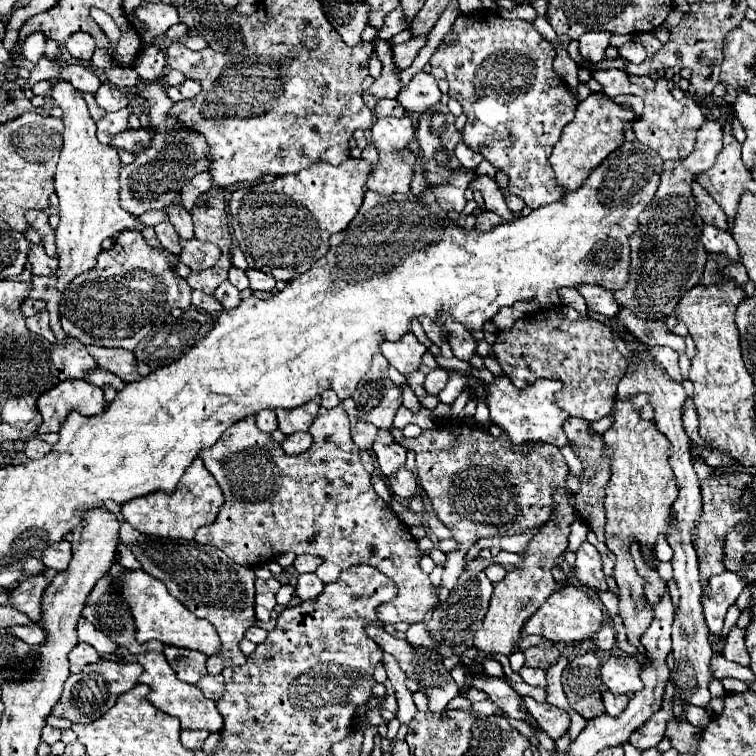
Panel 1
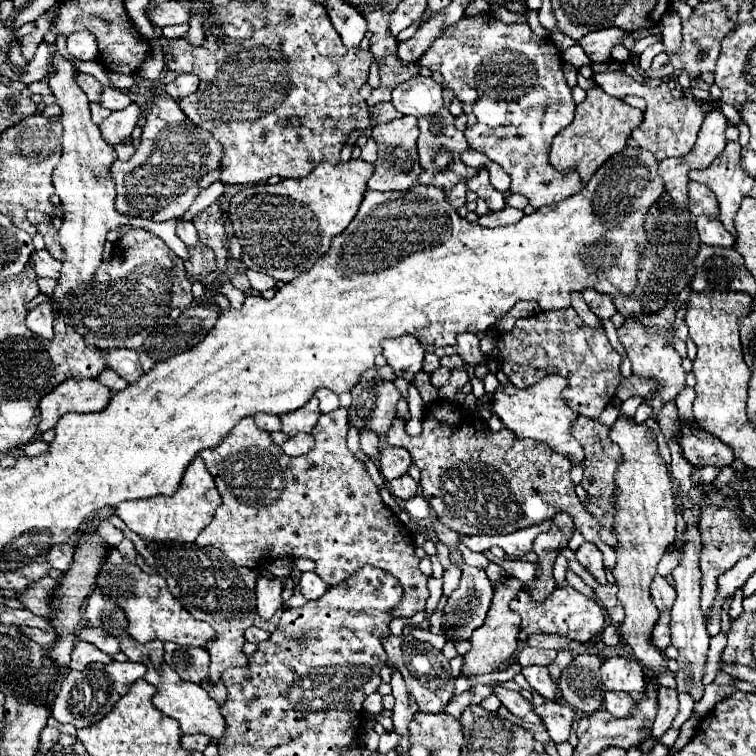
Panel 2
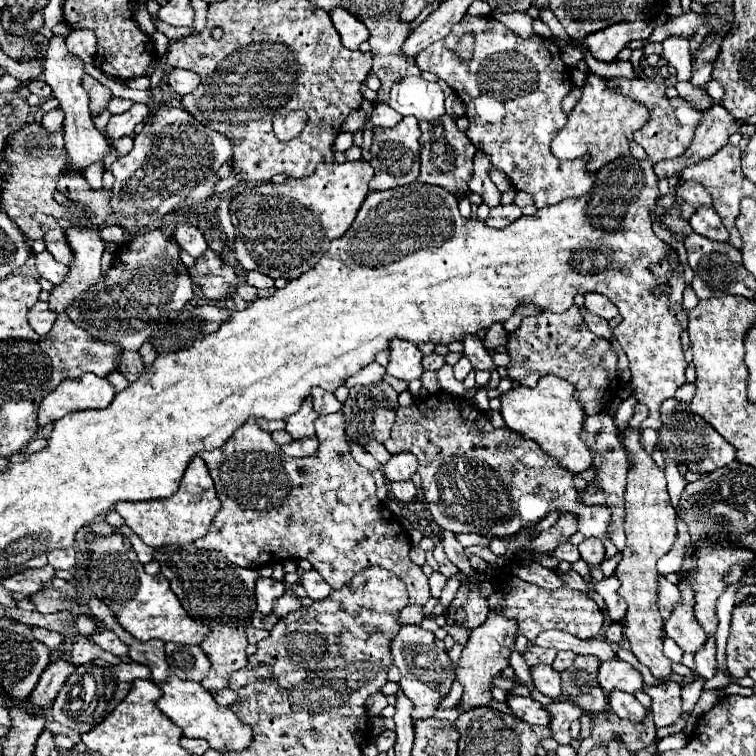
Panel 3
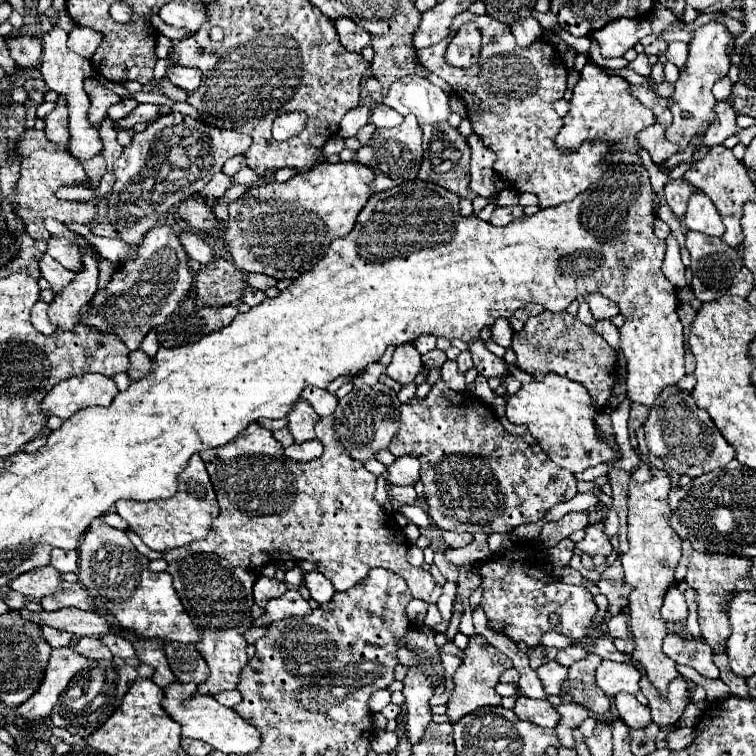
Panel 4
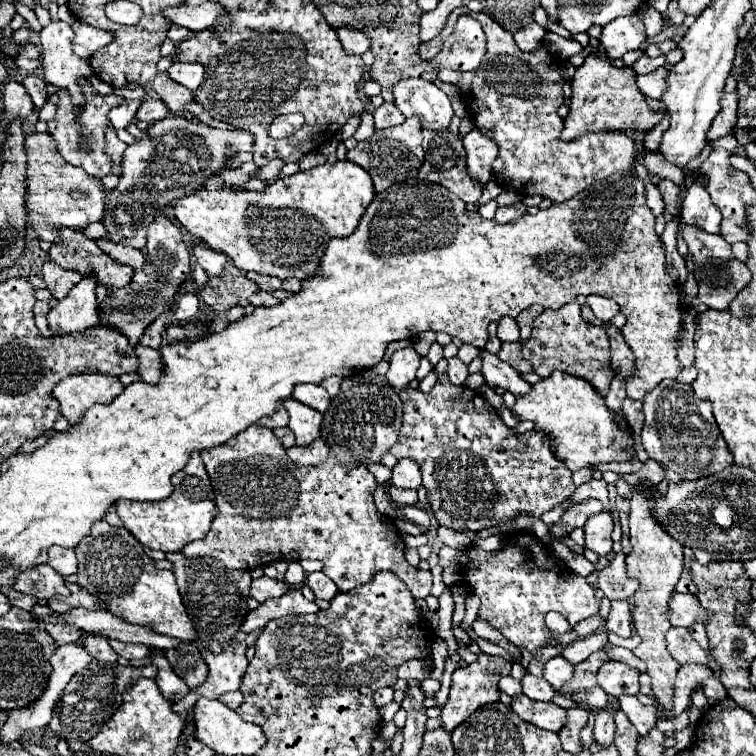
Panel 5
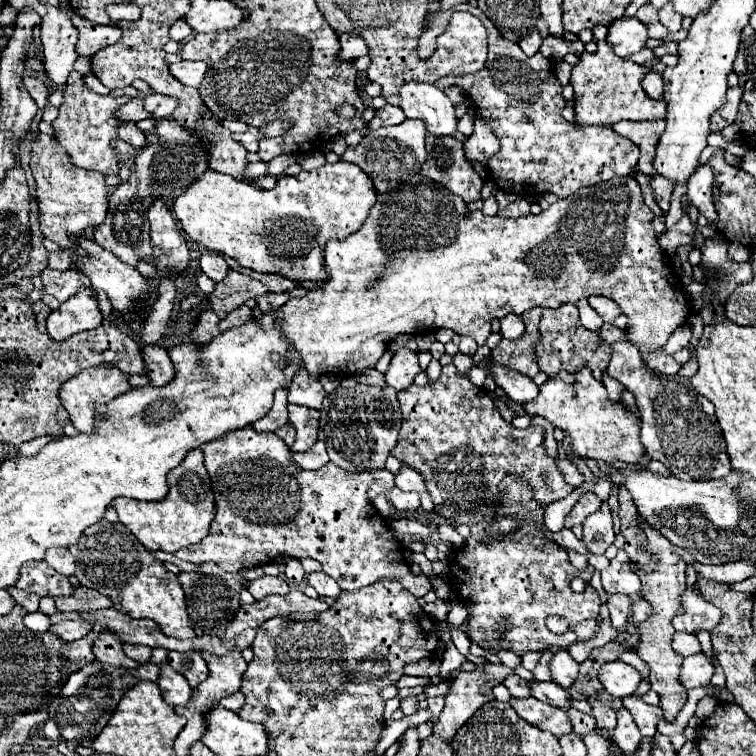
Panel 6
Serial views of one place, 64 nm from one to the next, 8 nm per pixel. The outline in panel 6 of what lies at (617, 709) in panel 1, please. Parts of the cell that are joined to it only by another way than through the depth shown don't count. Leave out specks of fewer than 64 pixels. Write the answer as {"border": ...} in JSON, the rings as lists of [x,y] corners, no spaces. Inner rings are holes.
{"border":[[[626,696],[624,708],[628,708],[632,712],[636,726],[640,728],[642,736],[654,736],[658,722],[664,720],[664,712],[662,712],[660,706],[650,706],[636,696]]]}

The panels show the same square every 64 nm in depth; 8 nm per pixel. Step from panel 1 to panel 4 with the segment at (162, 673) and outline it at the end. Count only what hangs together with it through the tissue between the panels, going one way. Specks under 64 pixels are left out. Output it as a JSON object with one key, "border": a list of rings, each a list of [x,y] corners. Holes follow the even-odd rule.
{"border":[[[172,684],[172,688],[166,688],[166,698],[162,702],[164,710],[182,724],[182,736],[196,738],[202,742],[208,742],[214,750],[220,750],[224,754],[248,754],[260,748],[260,732],[256,726],[248,724],[244,718],[240,718],[232,708],[226,708],[218,704],[212,696],[200,696],[196,692],[196,684]]]}

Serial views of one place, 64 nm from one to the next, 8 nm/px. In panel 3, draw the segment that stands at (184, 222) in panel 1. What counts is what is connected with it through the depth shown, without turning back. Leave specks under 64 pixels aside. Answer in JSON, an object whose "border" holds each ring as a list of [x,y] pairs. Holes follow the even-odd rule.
{"border":[[[194,224],[176,226],[174,238],[180,244],[180,248],[184,252],[188,252],[192,258],[200,258],[208,250],[208,242],[206,242],[204,234],[200,234],[198,226],[194,226]]]}

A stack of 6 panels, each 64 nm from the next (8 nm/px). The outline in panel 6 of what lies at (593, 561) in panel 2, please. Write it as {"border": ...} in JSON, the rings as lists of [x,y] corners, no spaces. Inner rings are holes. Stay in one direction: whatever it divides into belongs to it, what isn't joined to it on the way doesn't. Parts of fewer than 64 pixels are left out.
{"border":[[[606,504],[596,510],[592,516],[584,520],[584,544],[592,554],[604,554],[606,548],[614,542],[614,528],[612,528],[612,514]]]}

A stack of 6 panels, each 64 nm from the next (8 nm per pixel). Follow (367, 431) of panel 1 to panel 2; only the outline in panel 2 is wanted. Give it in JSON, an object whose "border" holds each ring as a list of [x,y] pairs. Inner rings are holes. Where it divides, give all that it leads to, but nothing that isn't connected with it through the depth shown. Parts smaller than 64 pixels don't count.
{"border":[[[360,432],[360,448],[372,458],[372,460],[378,460],[378,436],[374,432]]]}

